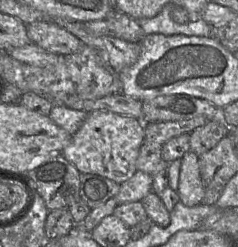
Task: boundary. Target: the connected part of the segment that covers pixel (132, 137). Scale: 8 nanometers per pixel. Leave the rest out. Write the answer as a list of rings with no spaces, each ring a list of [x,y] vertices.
[[[92,111],[70,143],[62,150],[64,158],[81,174],[97,174],[118,184],[130,179],[137,171],[136,160],[144,140],[144,123],[131,116],[110,111]]]

